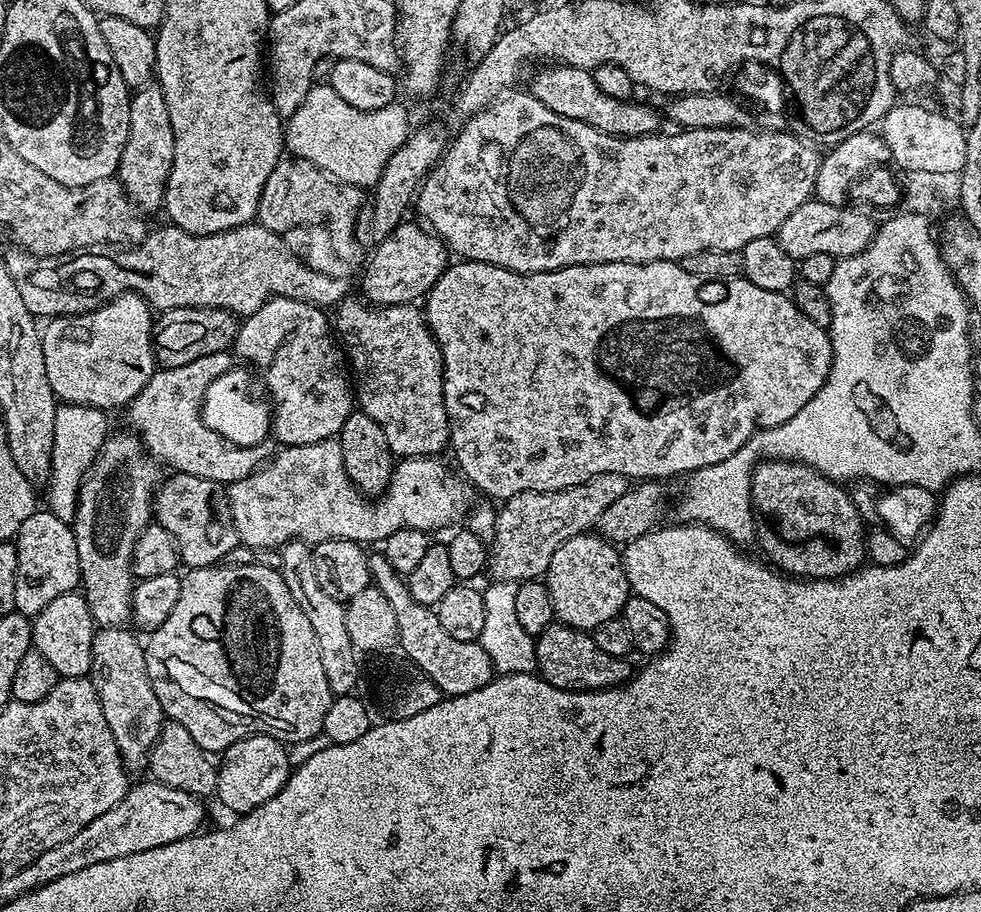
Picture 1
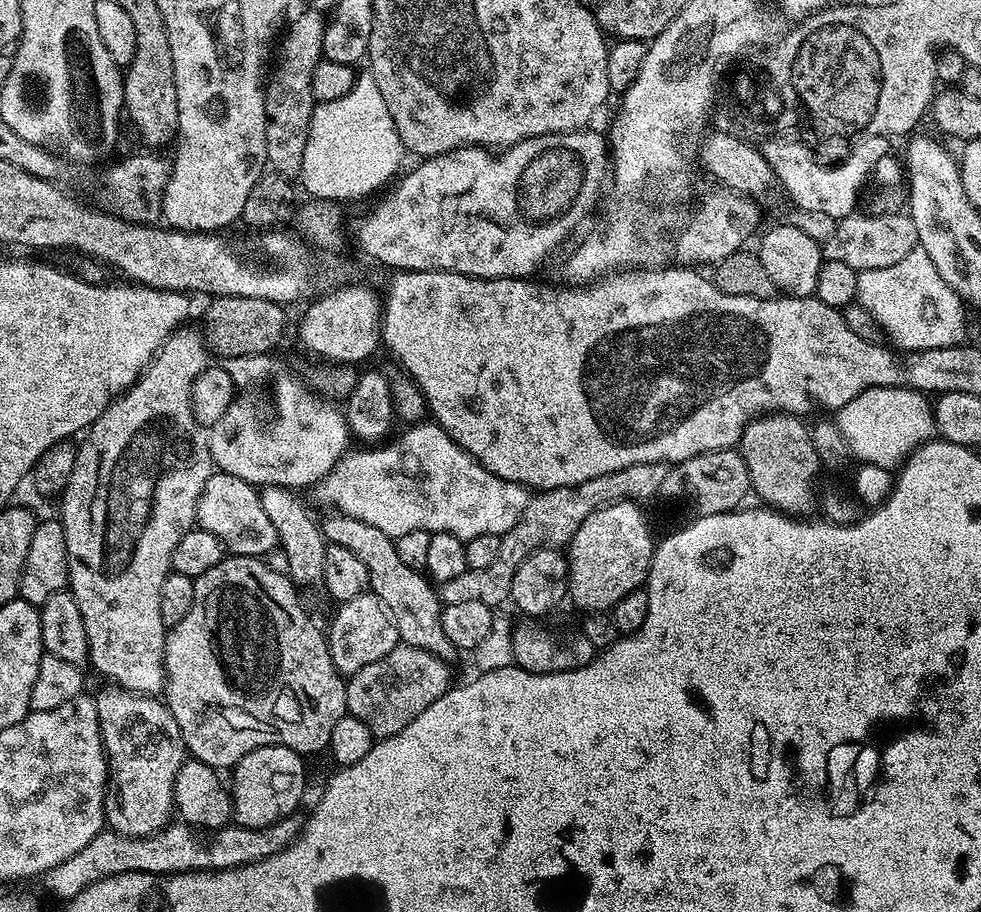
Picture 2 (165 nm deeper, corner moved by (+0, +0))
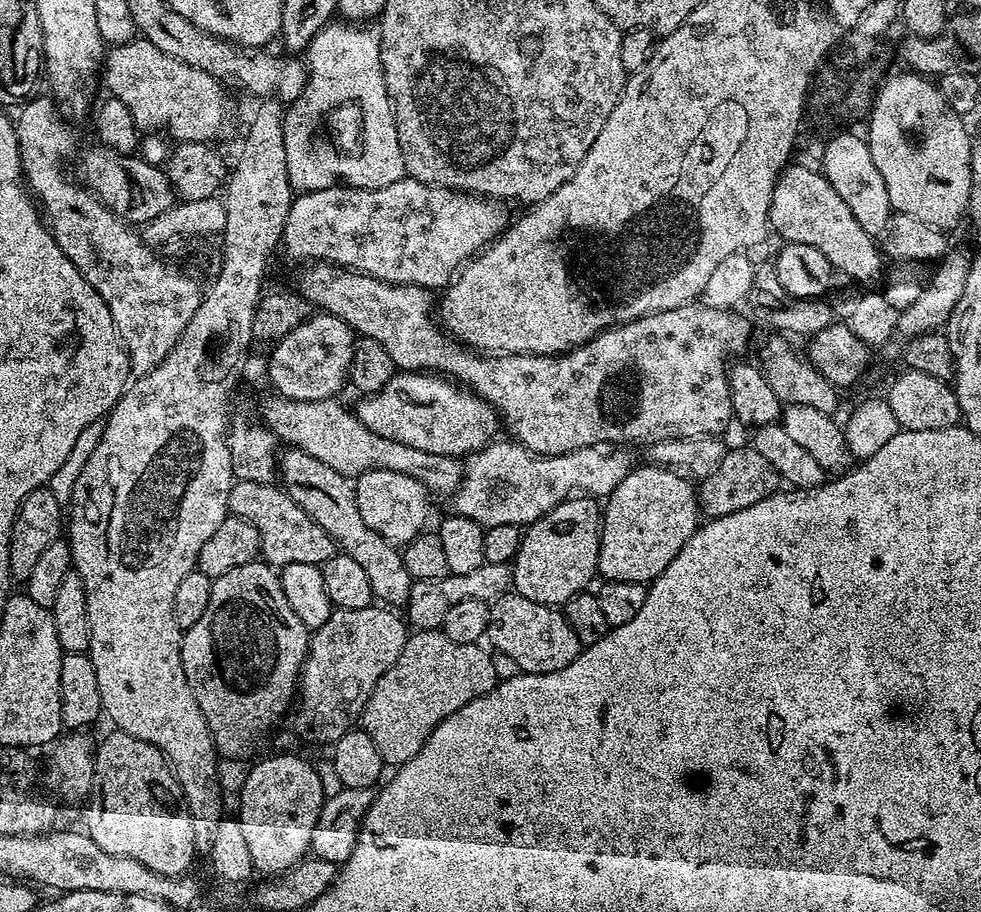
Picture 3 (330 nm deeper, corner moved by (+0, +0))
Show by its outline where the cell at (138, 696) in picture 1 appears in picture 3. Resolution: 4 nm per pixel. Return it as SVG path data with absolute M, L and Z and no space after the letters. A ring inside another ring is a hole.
M119 730L94 748L92 790L87 797L84 824L88 837L106 854L118 854L150 866L154 874L182 876L198 853L194 842L194 823L184 802L168 760L150 742Z

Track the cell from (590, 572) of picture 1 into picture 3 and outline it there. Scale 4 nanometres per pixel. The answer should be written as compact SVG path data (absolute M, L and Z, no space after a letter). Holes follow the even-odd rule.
M651 462L645 465L645 468L633 467L632 471L626 474L626 478L622 478L622 482L618 482L618 486L603 501L596 570L604 580L651 584L662 575L666 566L670 566L670 562L674 562L678 550L682 550L682 546L686 546L686 542L692 539L701 523L700 501L693 481L670 468L662 468Z

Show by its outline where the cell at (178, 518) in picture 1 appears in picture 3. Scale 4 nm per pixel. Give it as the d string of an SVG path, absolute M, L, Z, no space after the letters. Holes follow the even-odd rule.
M236 480L230 490L228 510L258 530L260 556L273 566L294 562L323 566L330 557L337 555L338 549L330 534L326 534L326 530L322 530L322 526L318 526L318 522L314 522L314 518L310 518L310 514L306 514L306 510L275 483Z

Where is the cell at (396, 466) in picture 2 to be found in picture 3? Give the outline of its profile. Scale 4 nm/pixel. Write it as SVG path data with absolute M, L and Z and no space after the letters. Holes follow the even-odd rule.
M497 438L463 461L463 480L450 500L456 503L455 515L470 518L484 525L485 529L511 524L527 526L554 510L554 506L569 499L573 493L589 498L608 497L618 486L618 482L622 482L622 478L626 478L626 474L634 467L634 461L628 452L631 451L624 446L595 444L568 452L565 456L538 456L511 438Z

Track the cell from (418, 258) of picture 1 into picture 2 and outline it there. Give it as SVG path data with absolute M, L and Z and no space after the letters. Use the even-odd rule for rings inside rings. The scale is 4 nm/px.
M356 283L325 291L305 307L309 308L300 320L300 344L310 355L320 359L317 361L332 366L360 366L363 360L375 354L376 347L381 347L381 293Z

